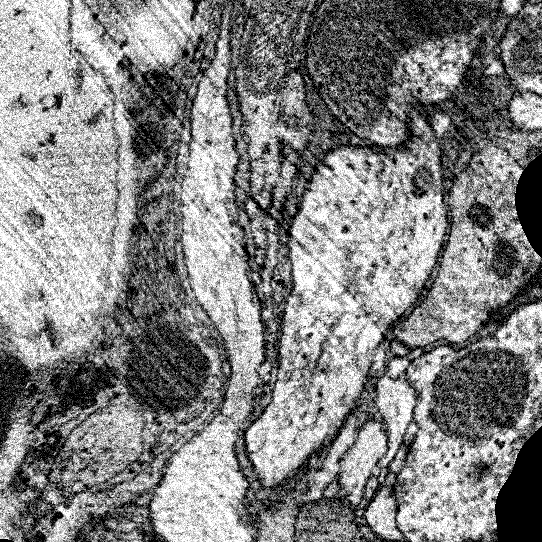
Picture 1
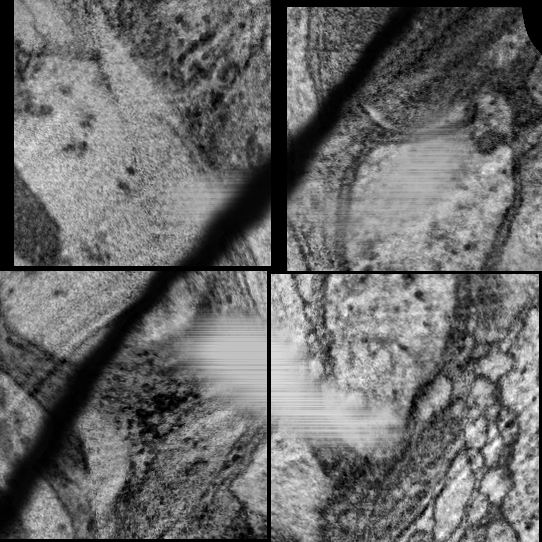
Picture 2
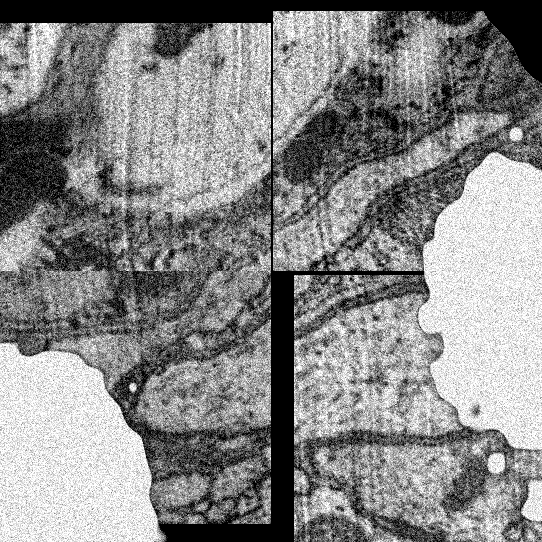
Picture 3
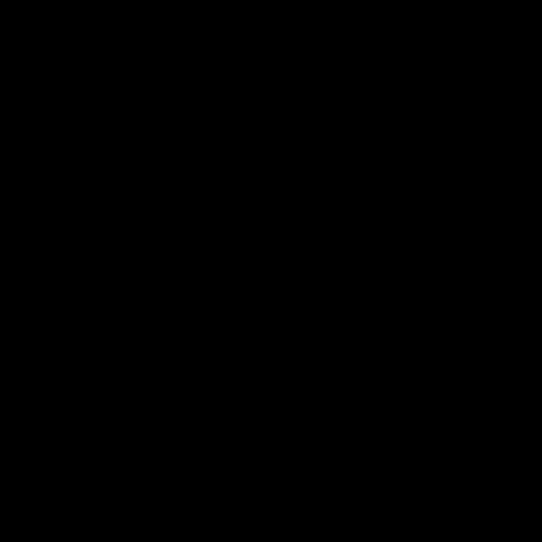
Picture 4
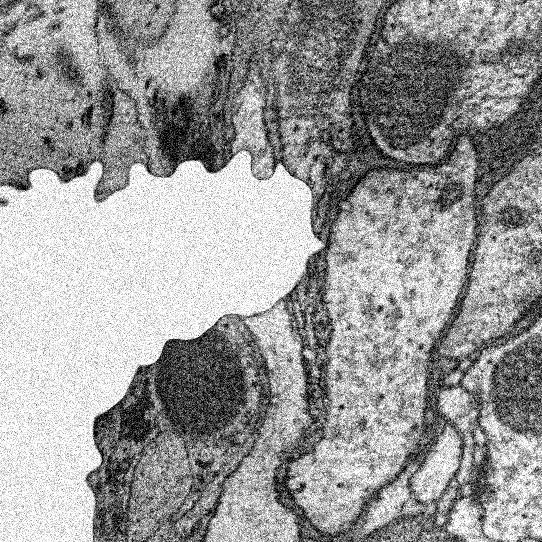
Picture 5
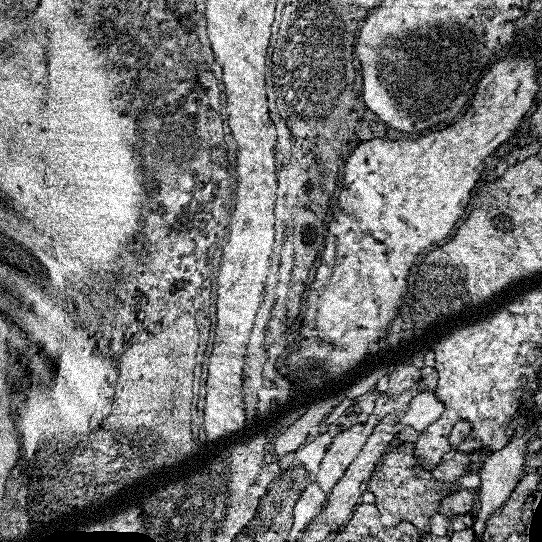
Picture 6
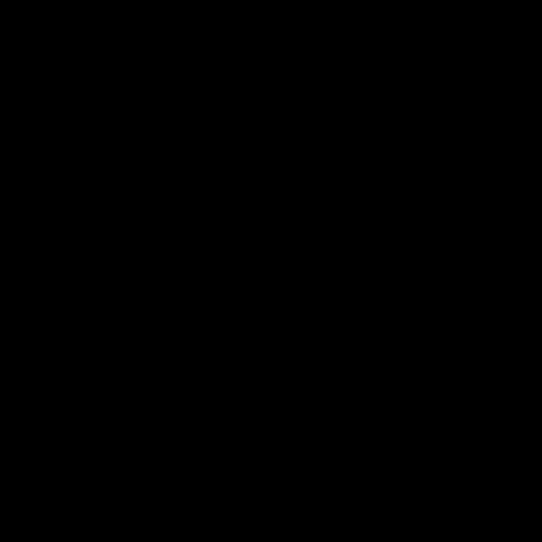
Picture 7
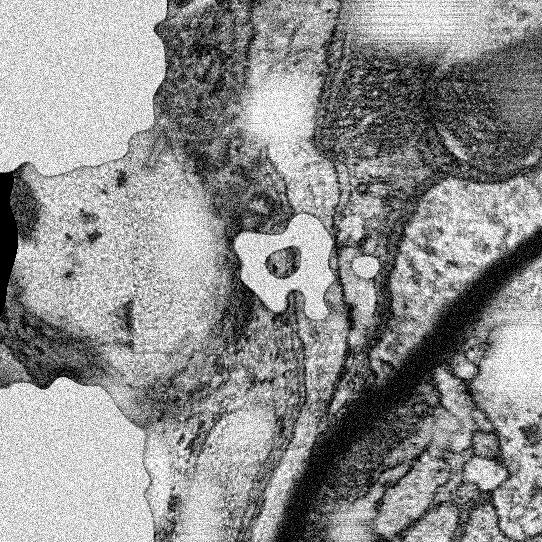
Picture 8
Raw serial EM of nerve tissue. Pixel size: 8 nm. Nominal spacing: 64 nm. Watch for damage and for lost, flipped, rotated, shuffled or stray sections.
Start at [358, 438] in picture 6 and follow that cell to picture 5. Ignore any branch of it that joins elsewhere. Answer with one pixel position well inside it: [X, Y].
[441, 464]

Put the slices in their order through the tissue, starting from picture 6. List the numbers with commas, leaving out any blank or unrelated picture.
6, 8, 2, 3, 1, 5

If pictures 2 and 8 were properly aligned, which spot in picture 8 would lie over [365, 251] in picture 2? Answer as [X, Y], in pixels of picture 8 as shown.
[404, 293]

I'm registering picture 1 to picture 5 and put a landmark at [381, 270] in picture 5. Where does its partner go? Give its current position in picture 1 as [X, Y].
[357, 246]

